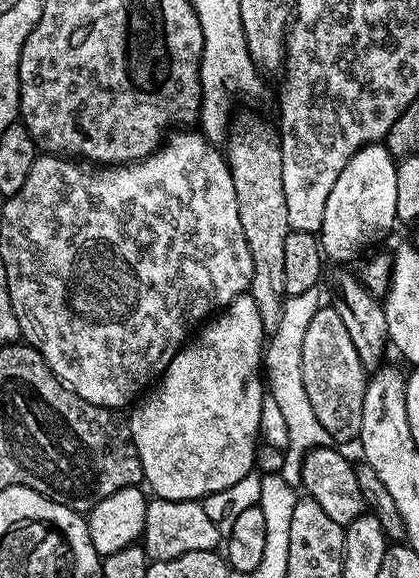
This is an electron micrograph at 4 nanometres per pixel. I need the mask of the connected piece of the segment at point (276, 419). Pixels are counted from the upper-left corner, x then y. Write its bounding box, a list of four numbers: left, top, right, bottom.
[259,291,331,487]

